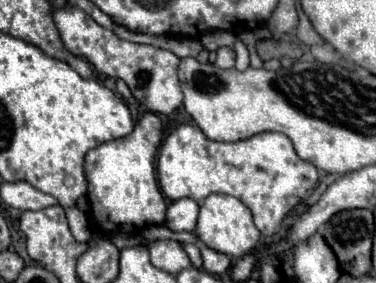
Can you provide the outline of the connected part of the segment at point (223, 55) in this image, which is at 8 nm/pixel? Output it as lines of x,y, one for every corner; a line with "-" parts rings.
222,46
222,48
218,48
216,54
218,54
218,58
216,58
214,66
218,66
218,68
232,68
232,66
234,66
234,58
236,58
236,54
234,54
232,48

